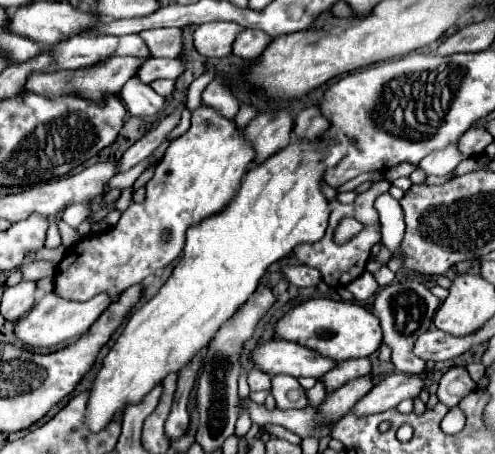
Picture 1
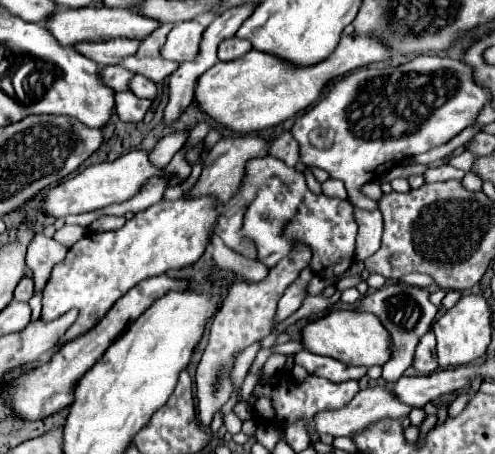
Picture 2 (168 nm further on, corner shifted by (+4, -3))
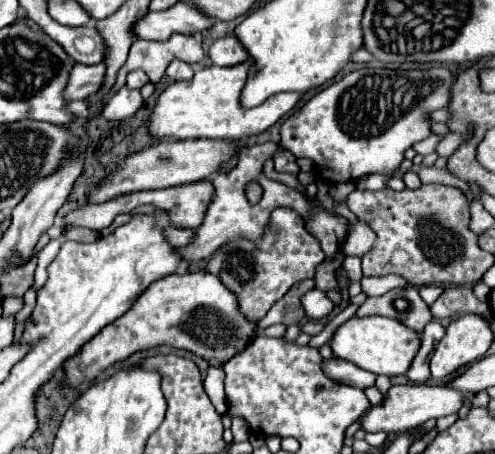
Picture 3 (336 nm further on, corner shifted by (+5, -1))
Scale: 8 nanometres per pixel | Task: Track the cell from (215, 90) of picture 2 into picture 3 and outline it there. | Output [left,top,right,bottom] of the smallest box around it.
[151,59,301,141]

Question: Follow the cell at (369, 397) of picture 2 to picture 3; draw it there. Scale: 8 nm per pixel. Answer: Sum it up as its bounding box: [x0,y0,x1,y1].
[359,385,473,433]

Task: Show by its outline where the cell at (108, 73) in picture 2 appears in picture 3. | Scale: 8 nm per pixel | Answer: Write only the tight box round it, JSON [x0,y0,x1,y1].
[65,63,107,101]

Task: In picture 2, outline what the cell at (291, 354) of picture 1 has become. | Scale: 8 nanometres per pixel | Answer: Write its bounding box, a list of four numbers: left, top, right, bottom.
[294,351,368,383]

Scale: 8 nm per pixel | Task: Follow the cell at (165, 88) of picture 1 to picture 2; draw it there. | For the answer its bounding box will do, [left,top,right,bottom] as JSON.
[128,75,156,99]

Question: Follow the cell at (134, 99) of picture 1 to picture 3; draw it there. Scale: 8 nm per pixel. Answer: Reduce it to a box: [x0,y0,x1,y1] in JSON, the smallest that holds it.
[101,87,143,121]

